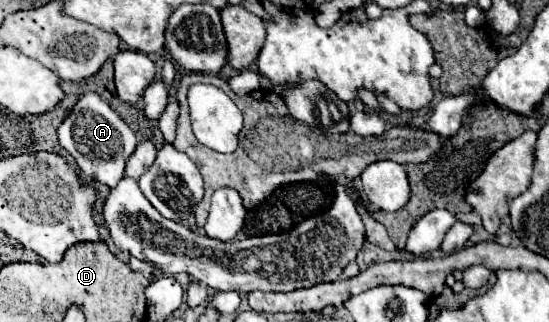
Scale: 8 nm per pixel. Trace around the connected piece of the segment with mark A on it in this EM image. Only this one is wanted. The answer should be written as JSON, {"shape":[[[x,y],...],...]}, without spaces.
{"shape":[[[83,93],[79,97],[71,113],[57,127],[57,135],[61,147],[75,157],[81,173],[109,187],[115,187],[123,179],[125,163],[137,147],[131,127],[97,93]]]}

